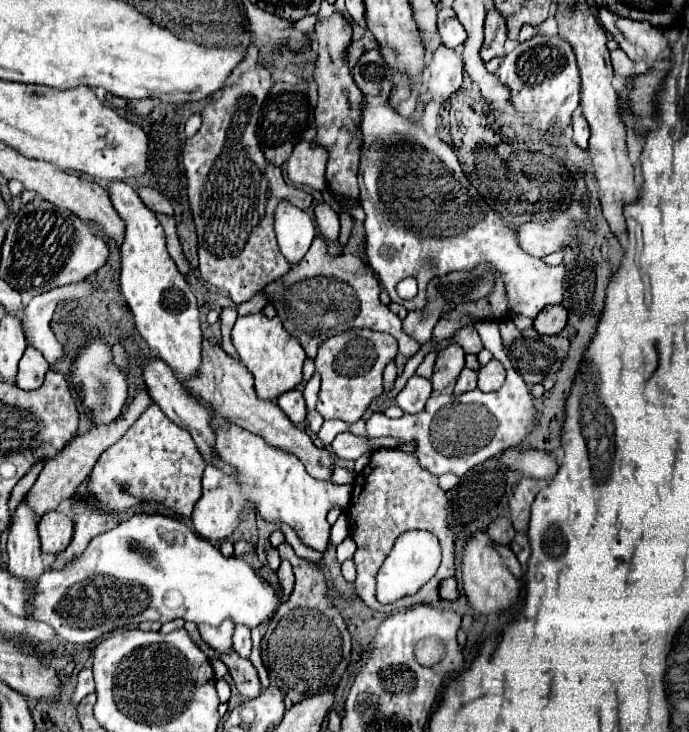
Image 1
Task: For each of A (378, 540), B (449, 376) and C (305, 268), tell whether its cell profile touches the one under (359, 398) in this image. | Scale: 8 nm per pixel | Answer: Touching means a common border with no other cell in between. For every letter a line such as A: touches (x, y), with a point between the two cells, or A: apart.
A: apart
B: apart
C: touches (356, 328)

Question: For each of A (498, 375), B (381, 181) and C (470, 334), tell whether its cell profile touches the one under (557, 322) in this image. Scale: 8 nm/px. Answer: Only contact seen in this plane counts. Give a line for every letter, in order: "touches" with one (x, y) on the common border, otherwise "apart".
A: apart
B: touches (544, 307)
C: apart

